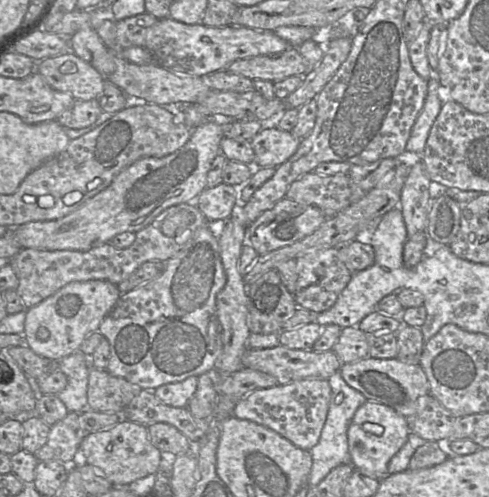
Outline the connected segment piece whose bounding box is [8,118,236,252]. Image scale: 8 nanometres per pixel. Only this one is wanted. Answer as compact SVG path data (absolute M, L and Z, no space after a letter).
M218 118L218 119L209 119L205 123L197 126L196 128L192 129L189 140L178 150L175 152L164 156L162 158L155 158L155 157L144 157L141 158L131 165L129 165L127 168L125 168L123 171L121 171L111 182L111 184L96 194L91 199L87 200L82 206L80 206L77 210L74 212L60 218L57 220L50 220L50 221L32 221L28 222L26 224L20 225L15 228L8 228L8 229L14 229L16 238L21 246L22 249L27 248L33 248L33 249L39 249L39 250L47 250L47 251L57 251L57 250L74 250L74 251L81 251L86 252L96 246L110 243L111 239L123 232L133 232L136 233L139 230L145 228L148 226L162 211L165 209L175 206L181 203L187 203L187 202L194 202L195 199L199 196L199 194L207 188L206 186L206 176L210 169L211 163L214 160L214 158L221 153L220 152L220 142L222 138L224 137L225 129L226 127L231 124L233 121L236 121L232 118Z

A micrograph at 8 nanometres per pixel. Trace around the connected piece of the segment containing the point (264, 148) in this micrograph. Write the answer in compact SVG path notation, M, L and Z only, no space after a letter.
M274 124L265 125L252 139L255 153L254 168L278 167L297 150L301 139L290 131L283 131Z

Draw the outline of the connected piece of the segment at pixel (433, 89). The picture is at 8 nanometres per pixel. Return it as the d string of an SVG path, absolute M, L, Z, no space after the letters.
M434 74L427 82L428 90L423 108L416 118L405 147L407 152L416 154L422 154L429 131L443 105L442 100L439 98L440 83L438 75Z

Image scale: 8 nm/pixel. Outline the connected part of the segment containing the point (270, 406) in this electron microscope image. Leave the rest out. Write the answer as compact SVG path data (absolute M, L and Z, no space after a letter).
M304 379L256 389L236 402L232 415L263 425L295 446L310 451L319 441L329 410L331 387L326 379Z

